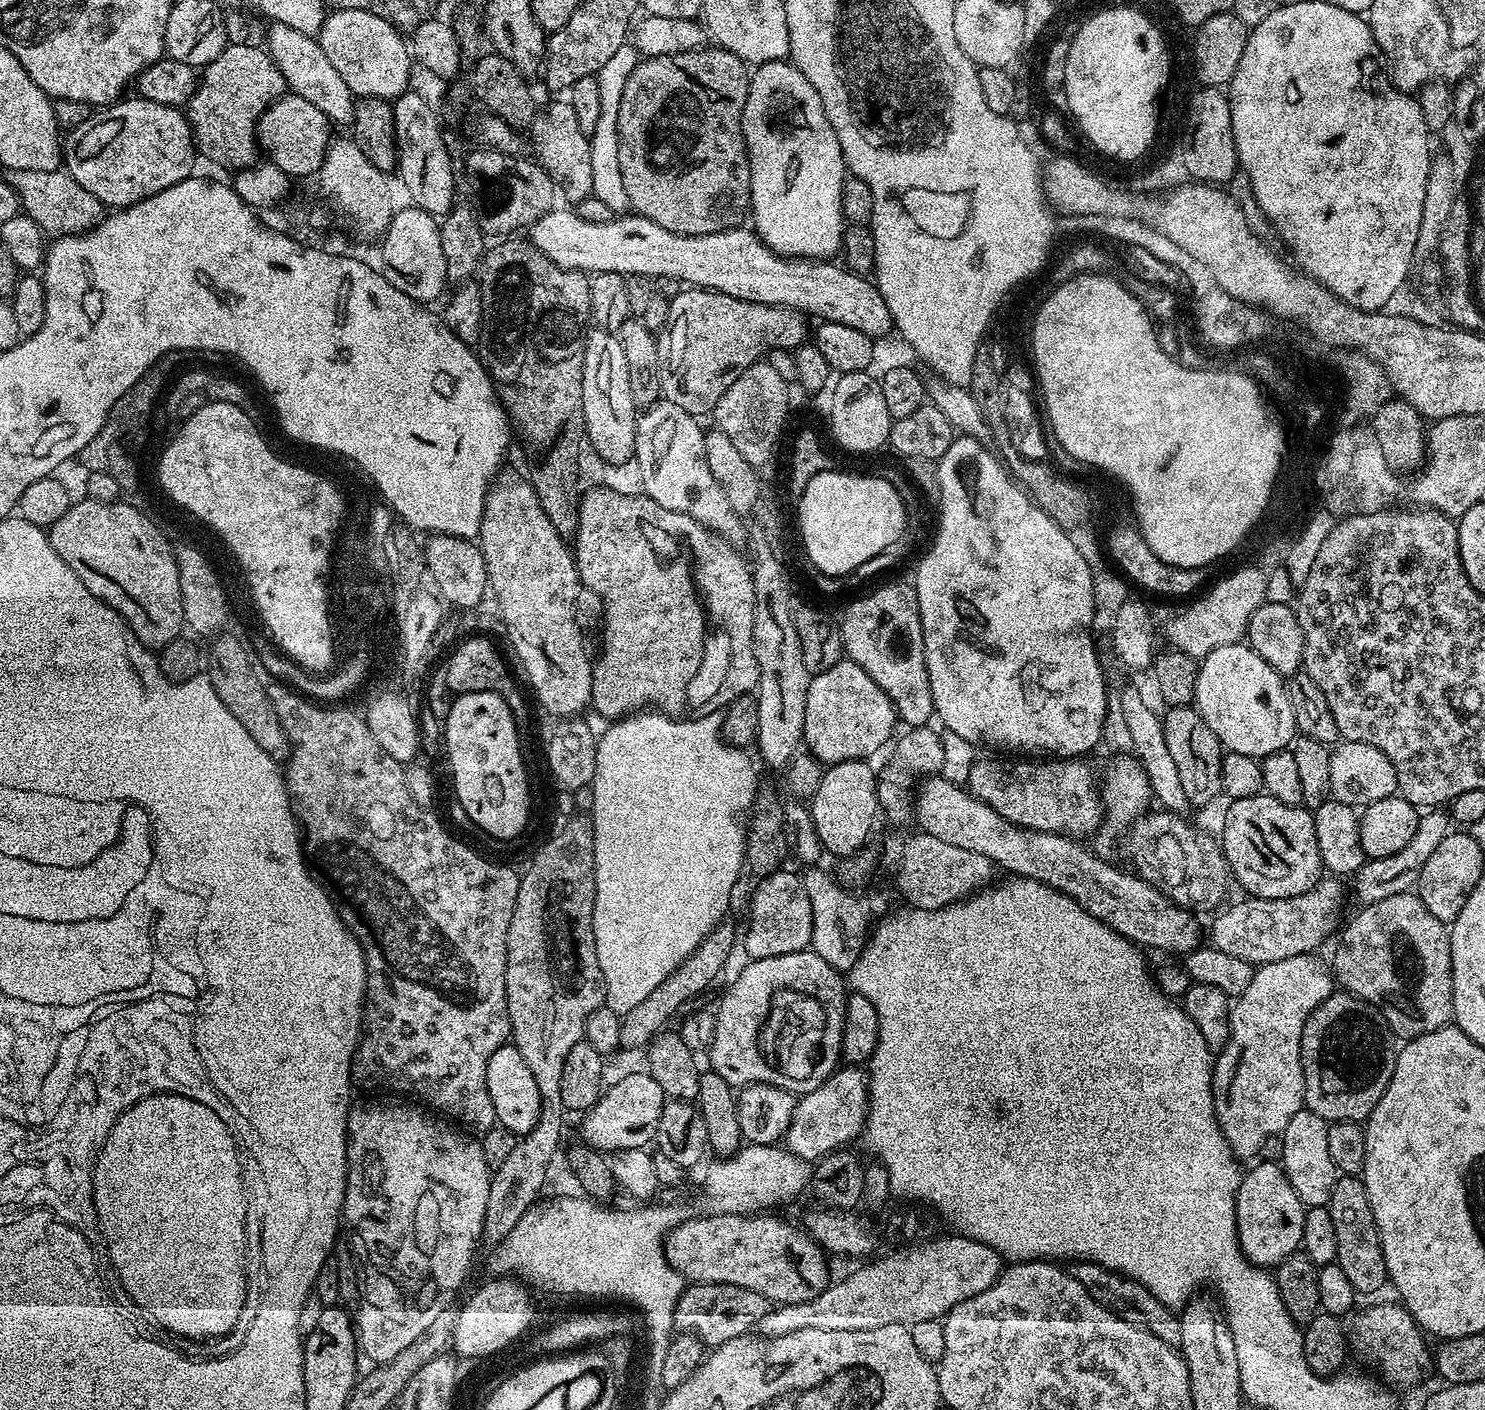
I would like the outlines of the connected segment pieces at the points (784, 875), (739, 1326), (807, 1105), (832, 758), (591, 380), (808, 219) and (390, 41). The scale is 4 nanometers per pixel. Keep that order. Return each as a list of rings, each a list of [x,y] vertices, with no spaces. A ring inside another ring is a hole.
[[[789,870],[771,872],[757,883],[746,913],[748,933],[742,936],[752,960],[805,951],[811,942],[812,908],[799,875]]]
[[[692,1284],[685,1287],[673,1316],[675,1327],[681,1332],[692,1332],[705,1345],[725,1344],[739,1336],[747,1336],[766,1318],[770,1302],[754,1290],[729,1284]]]
[[[840,1066],[812,1092],[796,1101],[794,1118],[786,1133],[786,1148],[809,1162],[843,1149],[854,1136],[859,1137],[868,1119],[868,1078],[860,1066]]]
[[[842,658],[830,670],[812,676],[806,694],[803,743],[821,764],[831,766],[857,758],[872,758],[872,755],[893,739],[892,731],[898,725],[896,708],[890,698],[877,686],[872,678],[852,660]]]
[[[596,326],[589,331],[588,345],[584,347],[584,365],[582,366],[582,414],[587,443],[608,464],[624,464],[636,455],[636,417],[638,409],[630,394],[630,370],[626,370],[626,354],[622,354],[619,335]]]
[[[775,60],[759,65],[751,73],[746,94],[746,106],[742,114],[742,130],[744,131],[744,147],[748,150],[748,165],[750,166],[750,221],[757,236],[763,240],[771,252],[785,258],[832,258],[842,248],[842,237],[846,227],[844,211],[842,210],[842,186],[846,169],[842,146],[838,142],[838,134],[834,134],[834,126],[830,126],[830,118],[826,118],[826,110],[822,106],[822,98],[818,98],[818,90],[810,86],[807,78],[796,69],[796,65],[784,60]]]
[[[342,8],[325,15],[324,25],[320,27],[318,33],[318,41],[331,65],[338,70],[338,74],[342,76],[353,96],[356,98],[377,96],[379,99],[392,102],[396,97],[409,91],[408,79],[412,76],[412,68],[414,69],[409,45],[406,43],[405,37],[403,40],[400,36],[403,36],[401,29],[366,10]]]

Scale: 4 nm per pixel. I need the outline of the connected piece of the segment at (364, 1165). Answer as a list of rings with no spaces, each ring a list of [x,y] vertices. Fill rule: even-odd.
[[[356,1102],[348,1109],[348,1188],[344,1191],[342,1216],[347,1227],[349,1224],[356,1231],[357,1238],[364,1243],[364,1248],[368,1251],[368,1257],[362,1260],[363,1303],[359,1305],[360,1317],[358,1315],[355,1317],[354,1327],[358,1337],[359,1351],[363,1355],[365,1352],[372,1359],[373,1365],[385,1364],[398,1354],[402,1354],[402,1350],[406,1350],[410,1346],[410,1342],[414,1342],[414,1338],[418,1338],[418,1334],[422,1334],[422,1330],[430,1330],[434,1318],[438,1318],[438,1314],[442,1314],[442,1310],[453,1307],[452,1299],[459,1294],[460,1287],[463,1286],[464,1279],[468,1276],[468,1267],[472,1264],[476,1243],[481,1243],[484,1235],[486,1198],[490,1198],[490,1182],[492,1181],[492,1172],[482,1154],[479,1139],[449,1126],[443,1119],[437,1118],[419,1107],[411,1108],[408,1105],[411,1103],[400,1103],[404,1104],[359,1104]]]

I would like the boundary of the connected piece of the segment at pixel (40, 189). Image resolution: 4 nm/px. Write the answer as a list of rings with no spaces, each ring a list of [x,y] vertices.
[[[9,169],[4,180],[20,197],[21,211],[45,233],[54,232],[52,234],[56,236],[79,235],[95,227],[103,217],[104,205],[101,201],[78,185],[78,182],[74,182],[67,171]]]

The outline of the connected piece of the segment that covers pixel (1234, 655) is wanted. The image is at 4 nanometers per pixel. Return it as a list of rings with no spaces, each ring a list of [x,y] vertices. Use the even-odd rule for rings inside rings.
[[[1244,642],[1218,646],[1199,661],[1194,704],[1229,752],[1263,758],[1285,751],[1297,735],[1285,681]]]

